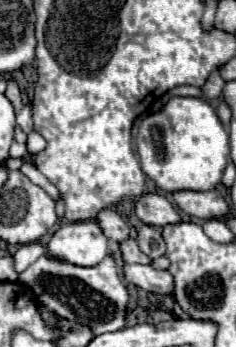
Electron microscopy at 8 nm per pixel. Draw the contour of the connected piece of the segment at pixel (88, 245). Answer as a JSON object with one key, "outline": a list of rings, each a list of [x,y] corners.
{"outline":[[[96,220],[66,222],[54,232],[48,252],[78,266],[96,266],[108,254],[108,238]]]}

